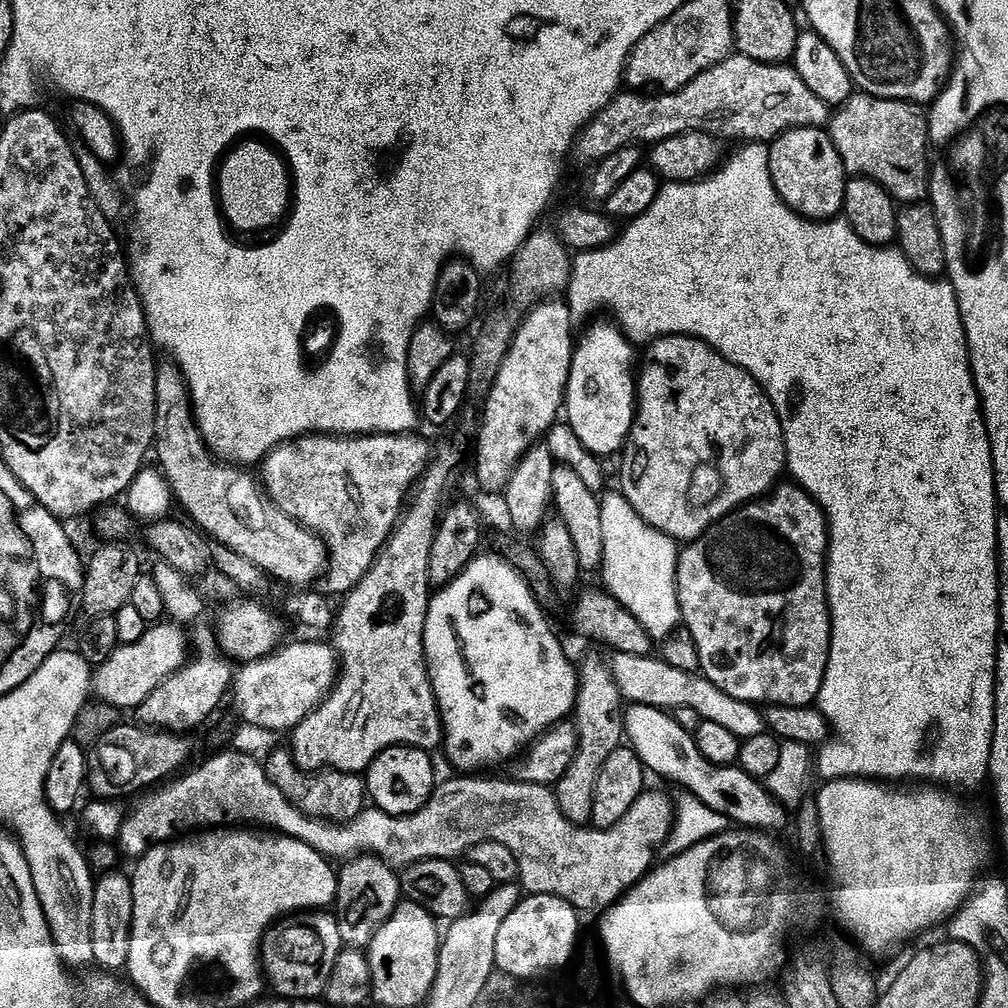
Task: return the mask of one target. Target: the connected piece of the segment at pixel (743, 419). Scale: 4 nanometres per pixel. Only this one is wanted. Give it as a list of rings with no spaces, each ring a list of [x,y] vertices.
[[[661,336],[653,339],[644,356],[644,365],[638,368],[638,383],[636,385],[636,418],[632,422],[632,435],[626,444],[628,452],[628,469],[620,476],[619,491],[634,506],[634,510],[641,518],[660,532],[666,532],[669,536],[679,537],[679,532],[687,524],[692,524],[694,517],[688,512],[692,504],[700,504],[704,508],[704,500],[712,496],[716,501],[721,499],[720,480],[736,480],[736,496],[744,496],[749,501],[759,497],[765,490],[773,487],[772,480],[779,481],[780,475],[786,472],[786,457],[784,454],[784,432],[780,429],[780,419],[772,404],[768,401],[768,393],[761,388],[755,378],[744,368],[740,368],[734,362],[730,362],[721,352],[714,351],[703,340],[695,340],[692,336]]]

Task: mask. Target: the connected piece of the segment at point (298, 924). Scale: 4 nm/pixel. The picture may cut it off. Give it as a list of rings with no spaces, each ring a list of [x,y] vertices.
[[[292,914],[264,933],[262,971],[277,997],[319,1001],[327,993],[328,983],[334,975],[331,960],[335,961],[345,951],[346,945],[337,934],[331,937],[332,941],[328,941],[328,924],[320,916],[323,915]]]

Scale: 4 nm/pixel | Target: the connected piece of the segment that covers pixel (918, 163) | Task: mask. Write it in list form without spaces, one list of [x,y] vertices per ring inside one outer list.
[[[854,94],[846,104],[835,109],[826,131],[844,163],[845,173],[866,176],[878,182],[901,205],[919,204],[930,192],[930,141],[925,109],[906,100],[884,100],[881,96]]]

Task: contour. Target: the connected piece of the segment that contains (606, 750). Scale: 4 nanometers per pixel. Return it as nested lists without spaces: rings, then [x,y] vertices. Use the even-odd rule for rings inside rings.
[[[588,664],[578,672],[578,687],[576,690],[576,707],[574,709],[574,723],[578,743],[576,755],[572,763],[564,769],[564,777],[554,786],[556,793],[556,807],[572,822],[588,822],[592,819],[593,789],[596,779],[606,758],[621,747],[626,736],[626,724],[620,721],[620,704],[622,697],[618,686],[612,678],[609,665]]]

